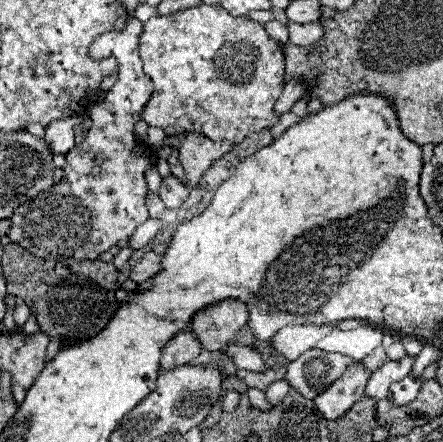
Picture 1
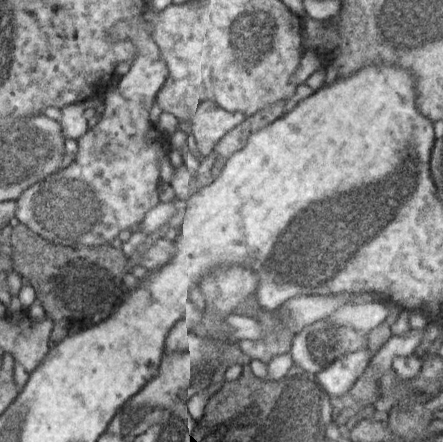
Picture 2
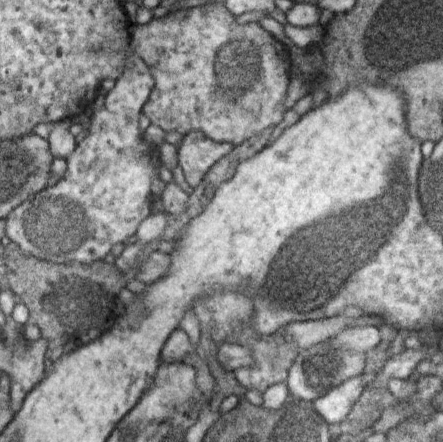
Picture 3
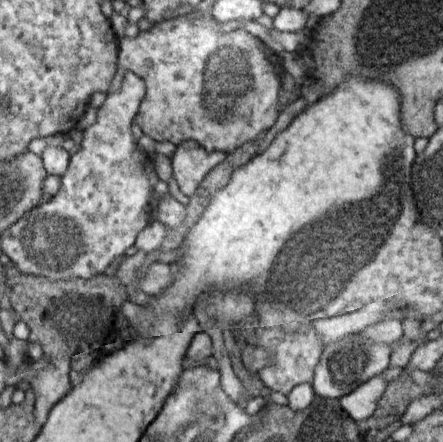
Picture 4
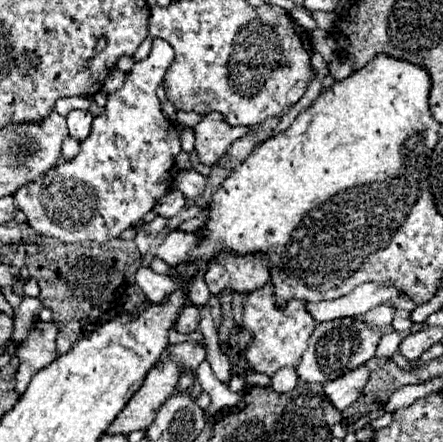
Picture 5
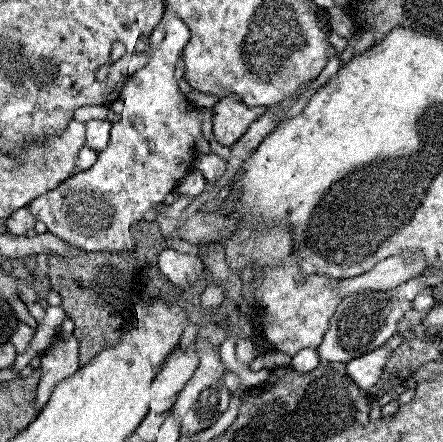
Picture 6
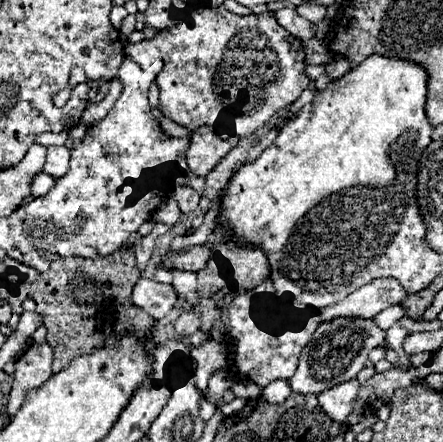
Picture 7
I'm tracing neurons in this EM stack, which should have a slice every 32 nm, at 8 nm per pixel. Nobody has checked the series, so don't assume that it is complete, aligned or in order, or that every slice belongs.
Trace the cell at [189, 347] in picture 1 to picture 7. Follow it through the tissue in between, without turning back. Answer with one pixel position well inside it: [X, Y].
[187, 324]

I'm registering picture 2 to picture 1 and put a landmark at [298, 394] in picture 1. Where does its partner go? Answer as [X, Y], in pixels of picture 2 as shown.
[301, 367]

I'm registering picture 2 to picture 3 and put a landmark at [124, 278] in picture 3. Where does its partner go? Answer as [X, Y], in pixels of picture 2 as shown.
[131, 264]

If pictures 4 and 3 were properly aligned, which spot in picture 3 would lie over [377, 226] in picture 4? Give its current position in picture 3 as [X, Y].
[380, 226]

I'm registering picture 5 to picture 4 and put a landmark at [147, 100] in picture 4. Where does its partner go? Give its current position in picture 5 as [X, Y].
[174, 68]

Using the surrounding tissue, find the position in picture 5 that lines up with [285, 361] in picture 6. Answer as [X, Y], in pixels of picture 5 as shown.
[262, 382]

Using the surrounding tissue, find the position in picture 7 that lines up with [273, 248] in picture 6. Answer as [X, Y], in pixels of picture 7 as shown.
[246, 278]

